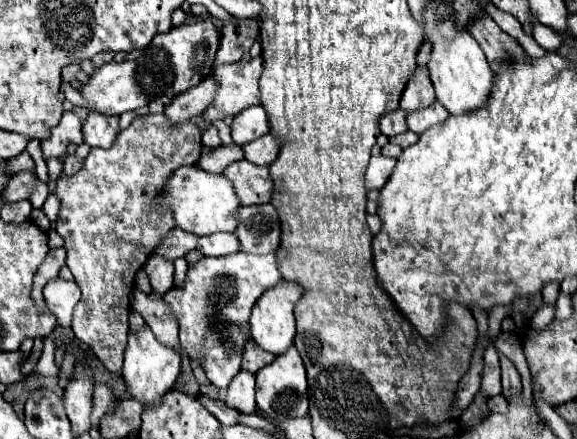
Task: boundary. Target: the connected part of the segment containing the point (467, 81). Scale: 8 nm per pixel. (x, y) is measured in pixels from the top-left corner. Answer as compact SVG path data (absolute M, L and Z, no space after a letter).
M433 29L429 41L433 45L433 51L427 69L431 73L437 99L453 115L461 115L467 113L469 109L483 107L493 87L493 71L489 69L489 63L485 61L485 53L481 53L477 41L473 41L473 37L465 29L457 29L453 39L445 39L439 29Z

